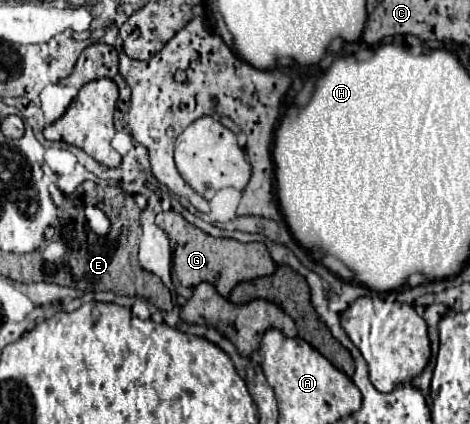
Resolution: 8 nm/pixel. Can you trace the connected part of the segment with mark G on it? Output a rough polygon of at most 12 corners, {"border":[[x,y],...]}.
{"border":[[168,210],[176,290],[216,282],[228,298],[276,270],[264,242],[214,238]]}

